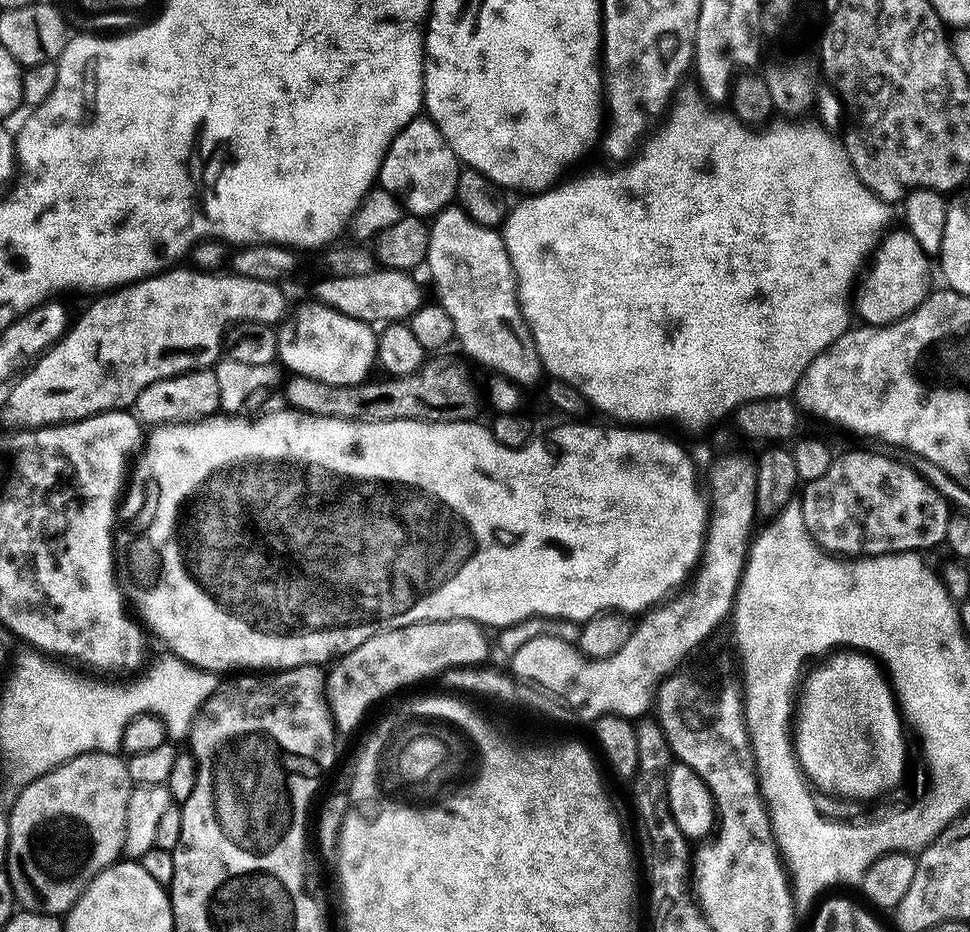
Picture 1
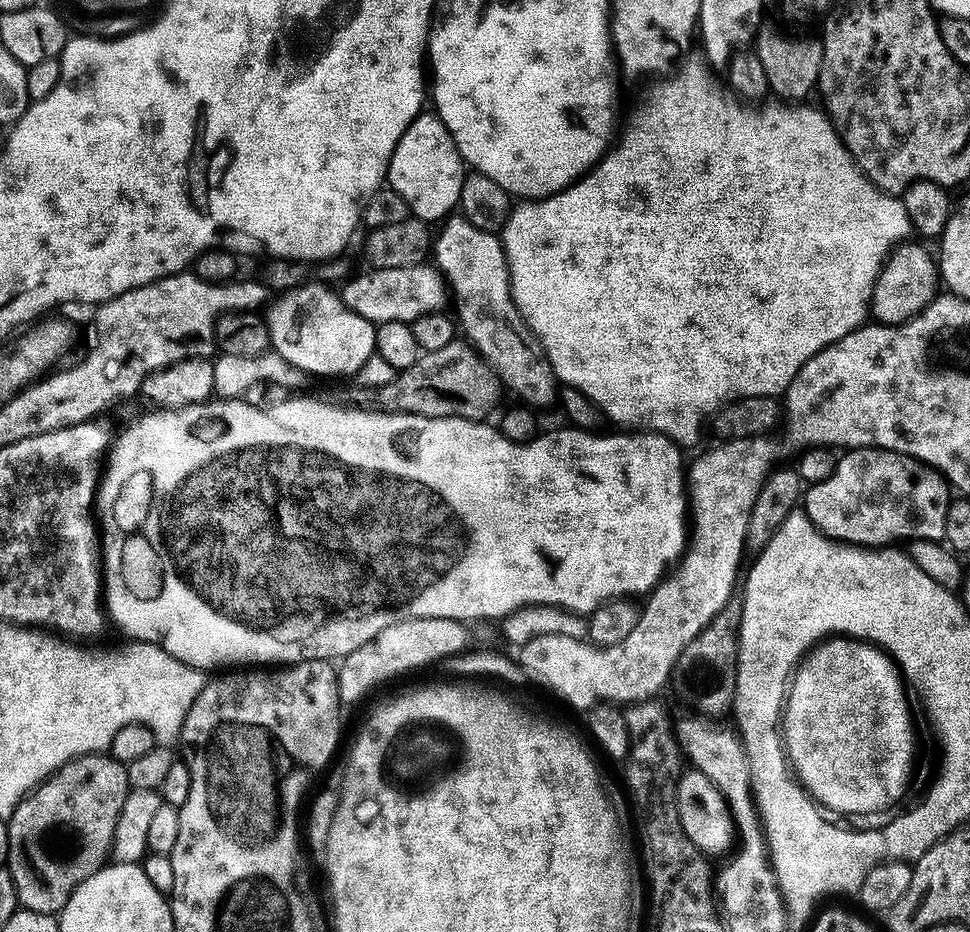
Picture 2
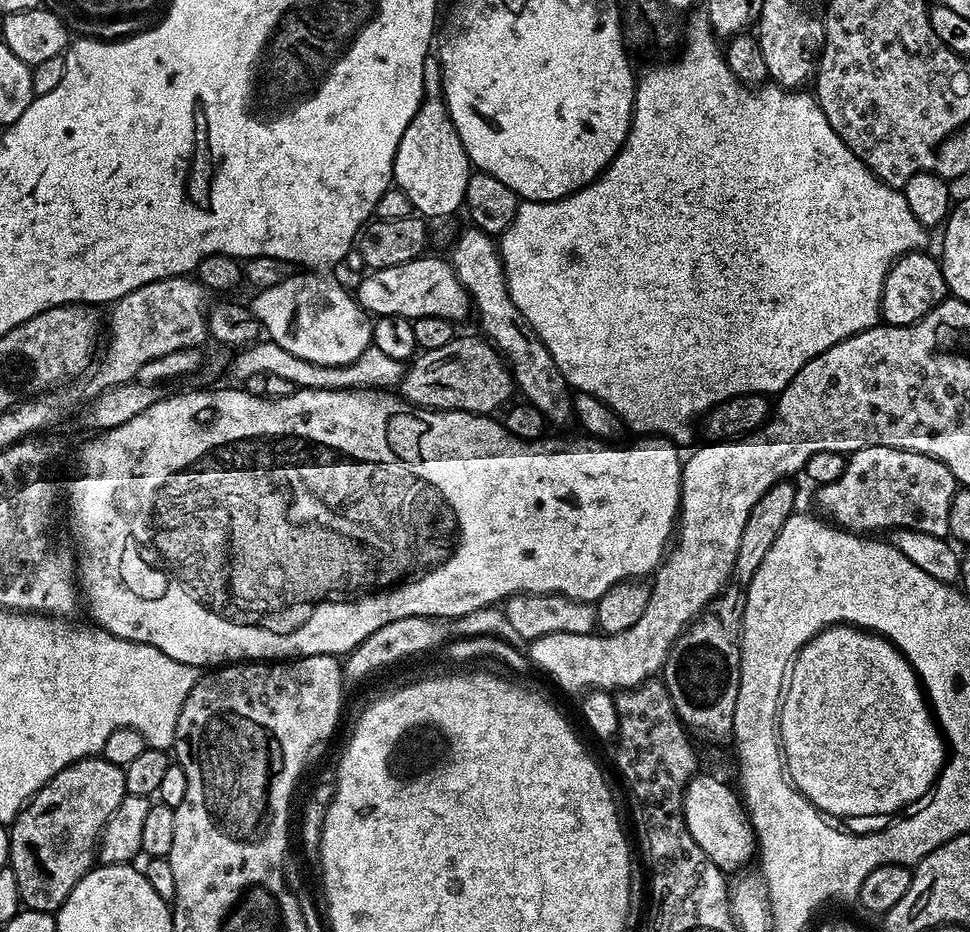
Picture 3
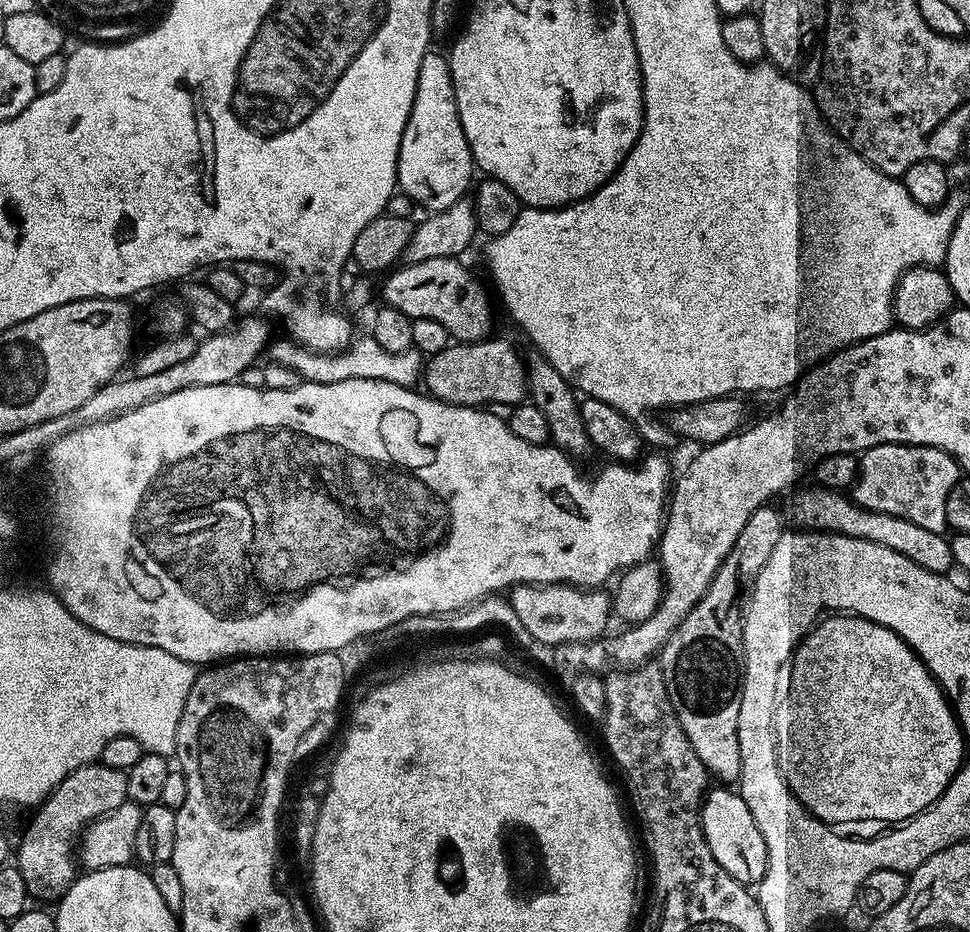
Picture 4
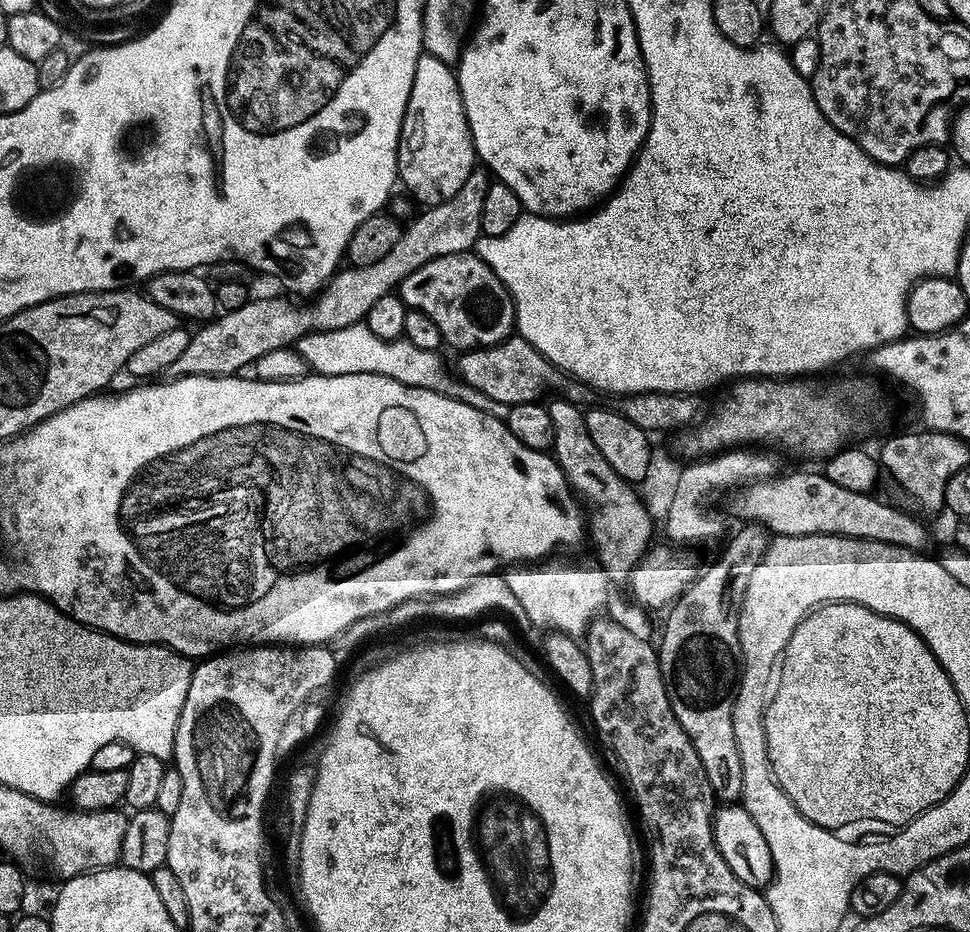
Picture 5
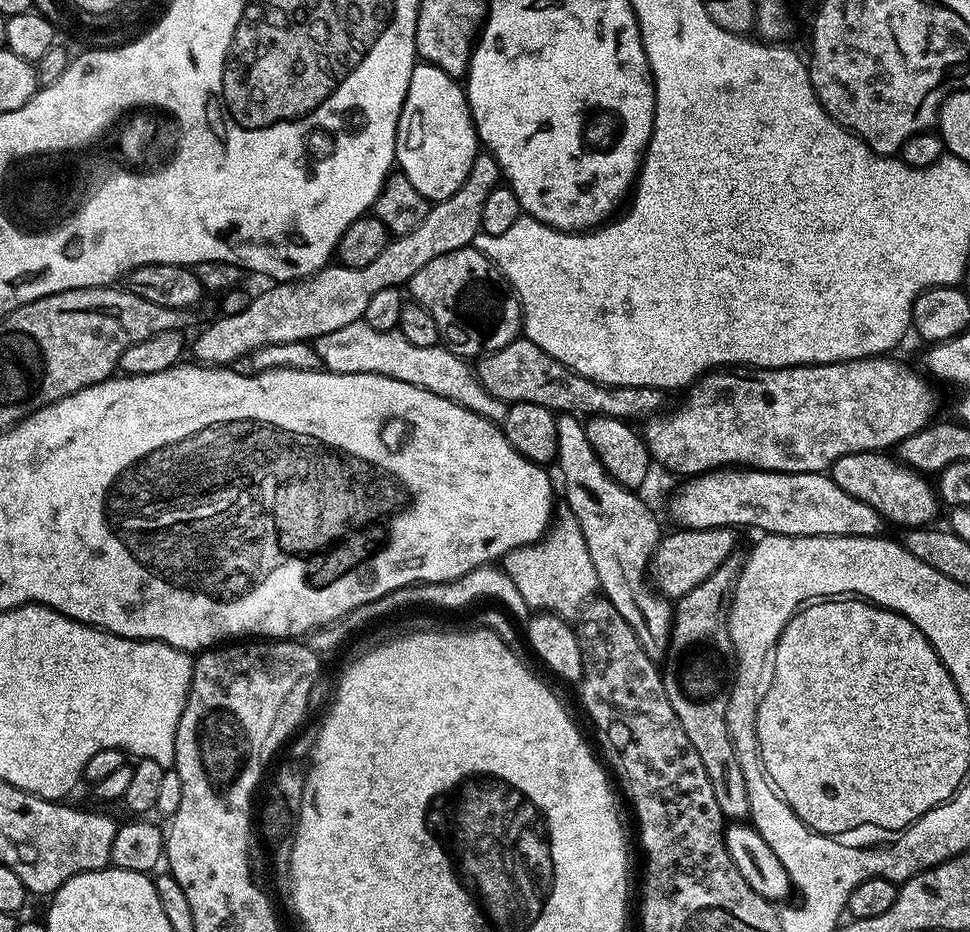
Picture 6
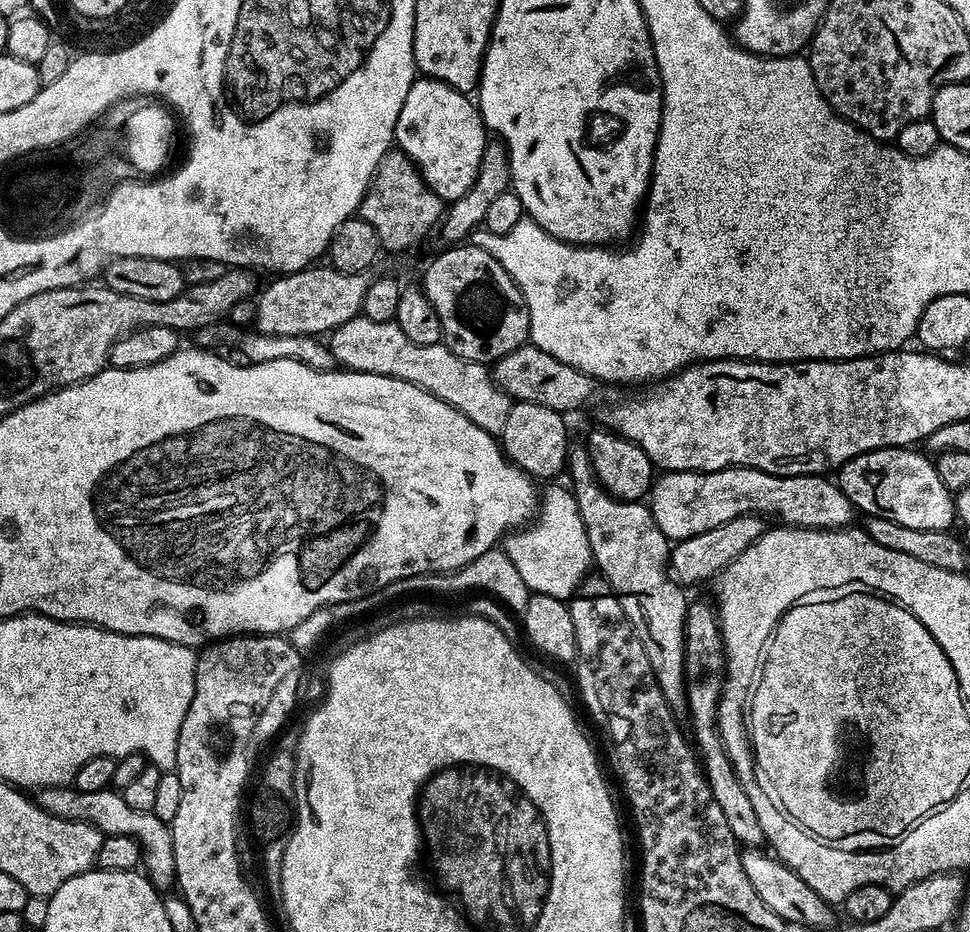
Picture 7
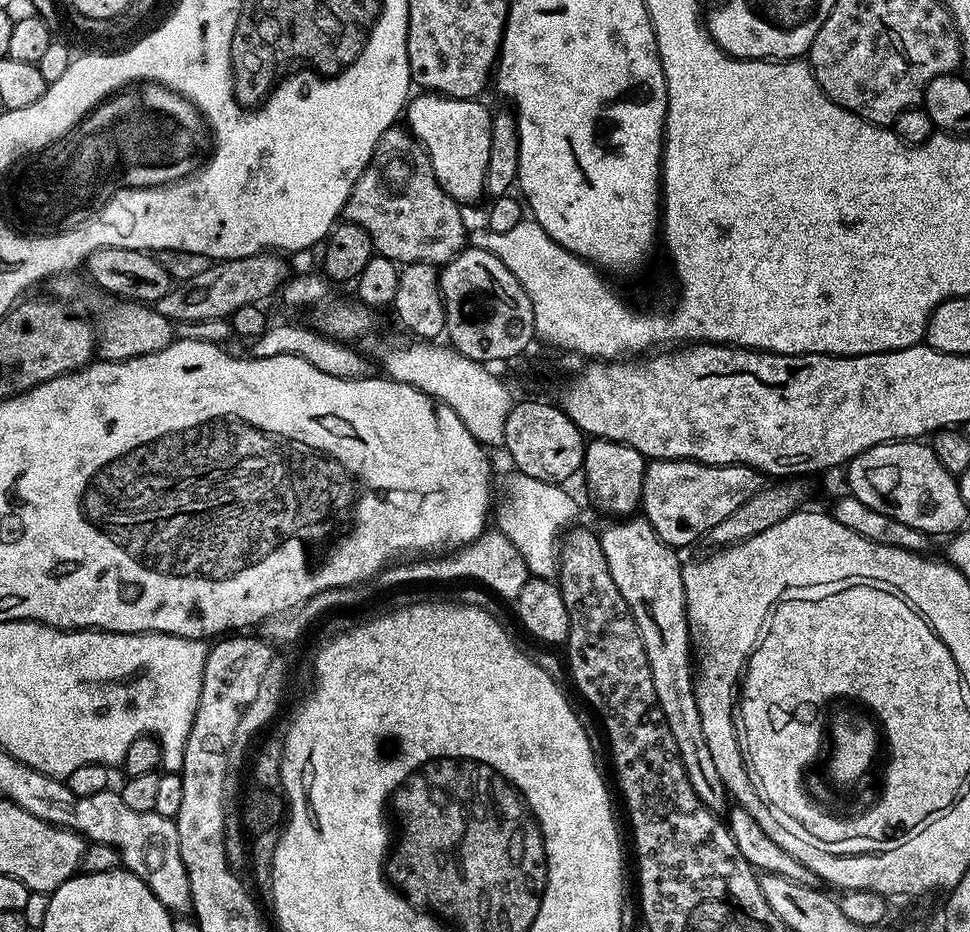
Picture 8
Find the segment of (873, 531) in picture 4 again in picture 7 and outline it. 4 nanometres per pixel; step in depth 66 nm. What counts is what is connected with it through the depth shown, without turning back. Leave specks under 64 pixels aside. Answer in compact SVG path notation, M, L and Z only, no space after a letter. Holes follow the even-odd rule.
M723 468L713 472L665 472L655 477L650 491L650 507L654 522L658 522L658 530L662 530L662 534L666 534L672 542L685 540L706 530L714 530L714 526L722 526L722 522L730 522L730 518L749 514L777 516L780 519L777 521L784 526L847 529L854 515L852 503L850 498L846 498L846 494L842 494L839 483L832 481L831 484L828 479L824 474L775 476L757 468Z

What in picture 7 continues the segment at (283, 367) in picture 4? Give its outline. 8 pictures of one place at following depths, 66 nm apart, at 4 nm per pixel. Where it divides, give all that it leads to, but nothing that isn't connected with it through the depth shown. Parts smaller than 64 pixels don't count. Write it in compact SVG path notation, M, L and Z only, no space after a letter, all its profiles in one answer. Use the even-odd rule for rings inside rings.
M363 314L356 316L350 322L338 326L327 337L328 348L317 337L300 335L262 335L257 332L248 332L242 341L243 329L229 322L220 322L206 328L200 328L192 334L192 342L195 347L205 350L213 349L215 342L224 344L223 347L239 347L247 353L252 364L261 364L266 361L294 360L300 361L312 369L331 371L334 367L334 359L339 367L353 372L369 372L379 376L393 376L399 380L405 380L418 385L428 392L432 392L439 400L444 400L451 408L456 408L470 422L482 426L492 436L499 437L504 430L504 416L492 416L488 408L475 408L472 405L472 396L468 392L460 392L460 368L462 361L448 349L443 342L439 344L415 344L402 334L402 330L396 325L395 320L386 322L374 322Z

